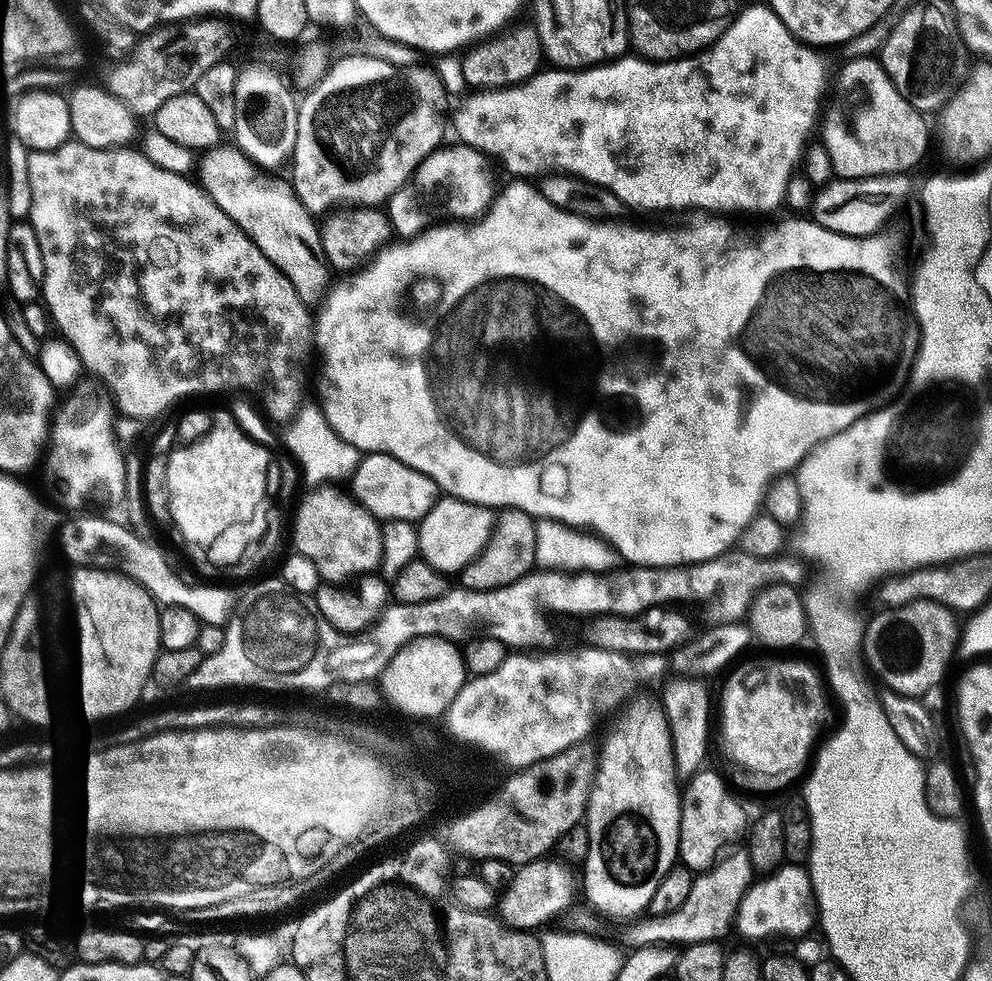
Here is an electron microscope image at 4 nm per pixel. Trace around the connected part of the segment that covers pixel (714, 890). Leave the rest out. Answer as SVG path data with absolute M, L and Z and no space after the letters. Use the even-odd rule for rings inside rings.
M747 851L727 855L717 863L715 868L697 875L693 879L690 895L686 902L665 916L649 915L648 920L640 918L632 928L633 945L645 948L648 944L666 944L669 946L689 946L707 940L723 941L728 931L732 932L736 923L736 913L748 888L754 881L752 863Z

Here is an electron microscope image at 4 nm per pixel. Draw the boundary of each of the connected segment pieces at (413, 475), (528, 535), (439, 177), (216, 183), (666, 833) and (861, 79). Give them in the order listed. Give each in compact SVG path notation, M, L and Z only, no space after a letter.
M369 452L361 459L358 470L350 477L351 493L377 520L410 520L418 522L441 499L442 491L434 478L406 466L398 458L381 452Z
M503 509L492 525L492 533L484 549L459 572L459 583L470 590L485 592L495 588L505 588L527 576L537 567L535 558L536 523L533 516L522 510Z
M459 142L450 144L431 152L406 186L412 189L412 196L416 196L416 200L428 208L431 218L454 218L458 212L460 215L456 220L460 222L468 220L464 212L475 212L479 218L484 215L486 206L496 199L498 191L496 176L492 173L493 161L477 148Z
M243 147L209 148L199 157L199 183L209 198L216 203L233 222L266 254L274 266L298 290L298 298L309 306L317 305L330 286L330 265L324 255L324 243L320 240L321 225L309 212L300 196L287 179L273 174L256 164L244 152Z
M663 707L632 708L632 712L621 711L617 716L612 729L604 736L604 745L599 745L592 793L588 796L586 827L589 848L582 861L583 899L599 913L636 918L647 909L650 898L654 898L658 882L662 882L677 863L682 788L676 775L668 715Z
M864 56L842 64L836 81L830 84L832 97L827 97L822 108L822 143L830 154L833 173L845 180L911 173L911 168L927 154L928 140L930 144L930 124L924 121L925 113L894 86L879 59Z

